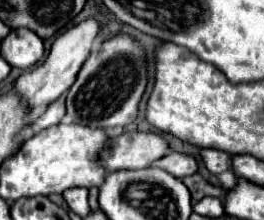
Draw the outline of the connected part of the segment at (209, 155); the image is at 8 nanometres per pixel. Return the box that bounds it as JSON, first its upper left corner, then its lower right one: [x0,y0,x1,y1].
[201,149,231,175]

